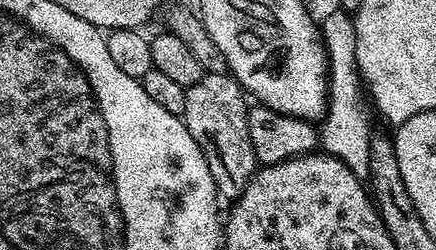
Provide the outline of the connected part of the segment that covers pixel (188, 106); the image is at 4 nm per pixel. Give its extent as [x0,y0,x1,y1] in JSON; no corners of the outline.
[181,73,259,200]

